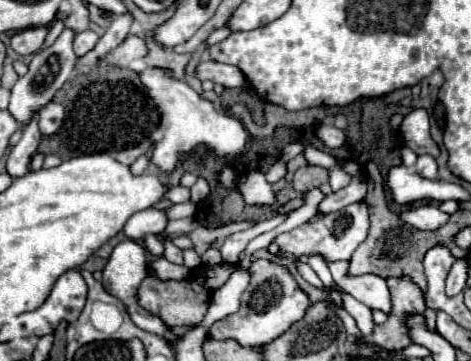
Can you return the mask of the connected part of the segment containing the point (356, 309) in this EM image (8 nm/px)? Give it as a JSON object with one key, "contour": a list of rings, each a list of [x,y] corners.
{"contour":[[[342,294],[342,300],[344,300],[344,308],[346,312],[356,320],[360,332],[364,336],[370,336],[372,328],[374,328],[374,320],[372,320],[372,310],[366,308],[362,302],[354,300],[350,294]]]}

